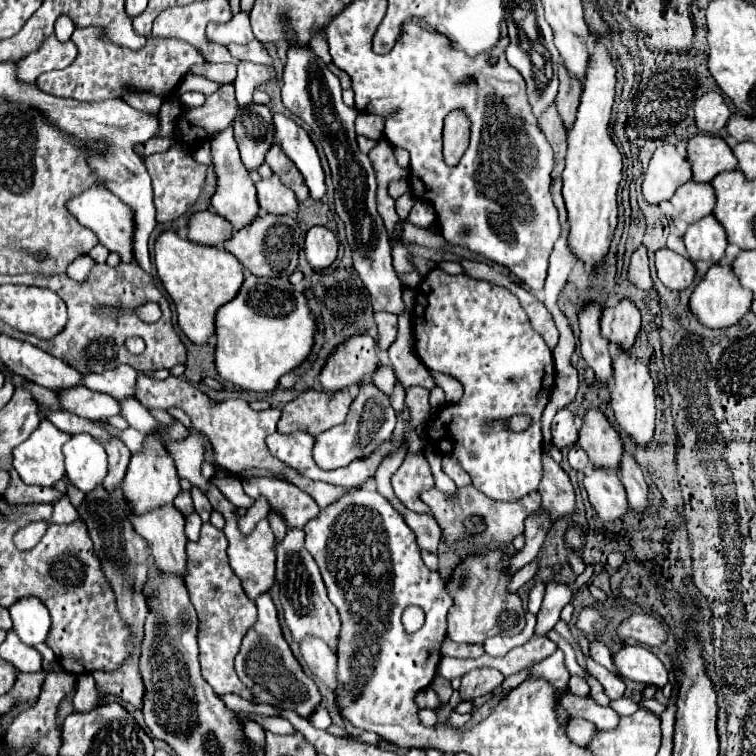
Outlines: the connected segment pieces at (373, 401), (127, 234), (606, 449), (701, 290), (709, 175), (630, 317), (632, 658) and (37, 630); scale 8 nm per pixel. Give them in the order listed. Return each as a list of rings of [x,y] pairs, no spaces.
[[[361,384],[359,396],[353,400],[353,408],[351,408],[345,424],[335,426],[335,428],[315,436],[313,460],[321,470],[343,468],[357,458],[371,456],[383,442],[389,440],[393,428],[395,428],[395,410],[393,410],[389,398],[381,390],[377,390],[377,386]]]
[[[93,186],[89,190],[85,190],[81,196],[75,196],[73,200],[69,200],[67,204],[69,212],[87,228],[91,228],[99,242],[109,250],[109,252],[117,252],[121,262],[125,264],[135,264],[135,256],[133,256],[133,232],[135,232],[135,220],[133,220],[133,210],[121,202],[115,194],[111,194],[109,190],[103,190],[101,186]]]
[[[589,408],[585,412],[583,426],[579,430],[579,444],[595,466],[619,468],[623,442],[601,410]]]
[[[713,264],[709,268],[709,272],[705,274],[705,278],[695,286],[689,308],[701,320],[701,324],[705,324],[709,328],[729,328],[729,326],[737,324],[749,312],[751,300],[753,300],[753,292],[749,292],[747,288],[743,288],[739,284],[731,266]]]
[[[693,136],[687,144],[687,158],[693,164],[693,180],[697,182],[711,182],[719,172],[737,168],[737,158],[719,136]]]
[[[623,298],[617,306],[605,306],[601,316],[601,334],[615,344],[621,344],[621,348],[631,348],[635,342],[635,336],[639,332],[641,314],[637,306]]]
[[[641,646],[623,648],[615,656],[615,666],[621,676],[646,685],[663,688],[669,682],[669,672],[654,654]]]
[[[21,600],[13,604],[9,612],[11,612],[13,628],[25,644],[35,646],[47,640],[51,618],[47,608],[41,604],[41,600]]]

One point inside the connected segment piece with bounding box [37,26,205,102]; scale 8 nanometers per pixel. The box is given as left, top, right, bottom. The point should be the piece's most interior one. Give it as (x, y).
(102, 69)

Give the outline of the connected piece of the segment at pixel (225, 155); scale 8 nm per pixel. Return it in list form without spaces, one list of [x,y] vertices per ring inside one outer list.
[[[227,126],[219,134],[213,134],[209,144],[211,144],[211,154],[213,154],[213,166],[215,166],[215,172],[217,172],[217,192],[211,198],[211,208],[219,216],[227,218],[233,224],[235,230],[241,230],[241,228],[249,226],[259,214],[255,184],[249,178],[249,172],[239,158],[239,150],[237,150],[237,142],[235,142],[231,126]]]

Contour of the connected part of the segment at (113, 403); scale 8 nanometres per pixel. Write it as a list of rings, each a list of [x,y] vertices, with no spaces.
[[[85,386],[81,388],[71,388],[65,392],[59,392],[61,404],[65,406],[67,412],[77,414],[81,418],[89,420],[107,420],[111,416],[121,414],[121,404],[109,394],[93,392]]]

